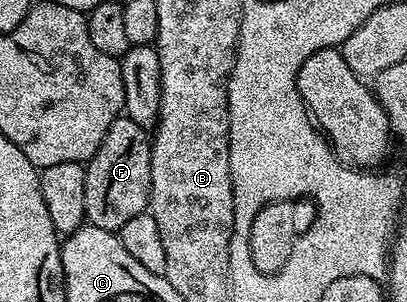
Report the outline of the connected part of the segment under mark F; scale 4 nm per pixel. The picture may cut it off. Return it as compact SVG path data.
M127 117L115 119L102 137L96 155L88 160L86 177L85 220L91 226L107 231L119 232L130 217L138 217L149 210L152 197L152 178L150 177L150 157L152 141L145 128L134 125Z

